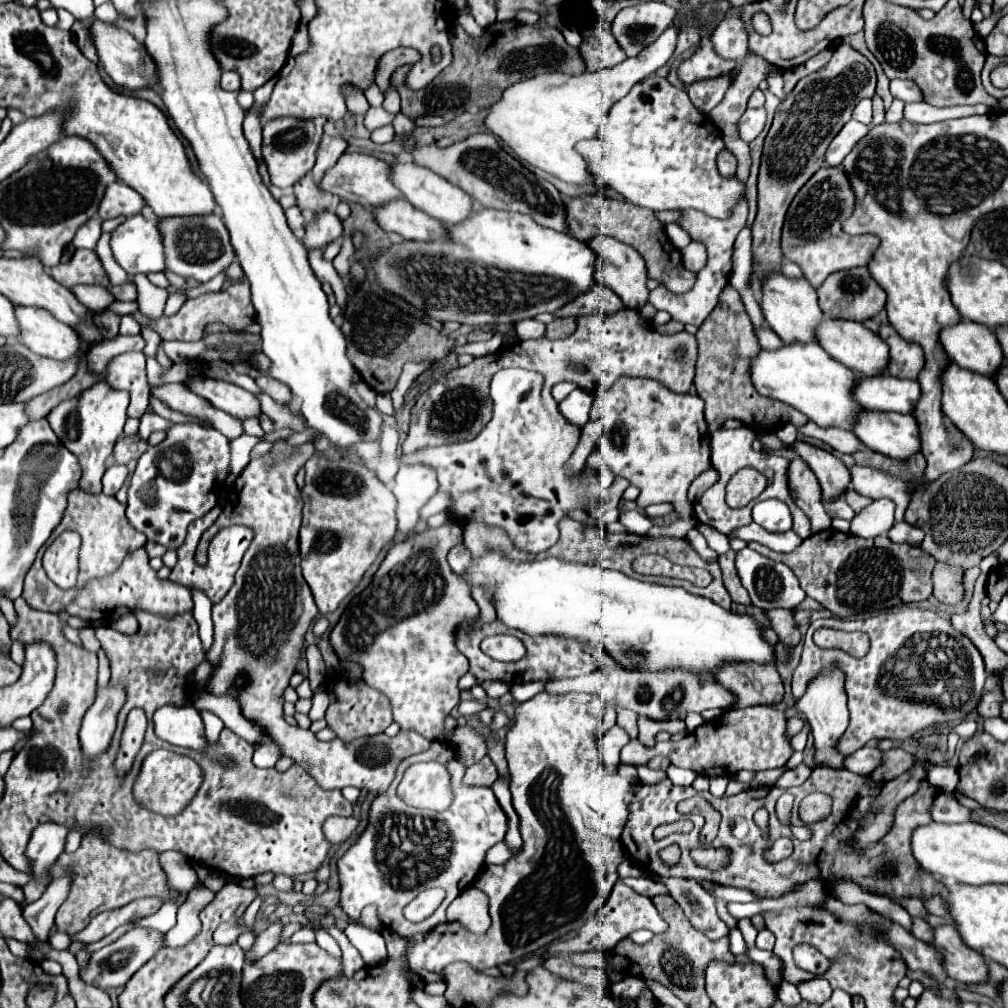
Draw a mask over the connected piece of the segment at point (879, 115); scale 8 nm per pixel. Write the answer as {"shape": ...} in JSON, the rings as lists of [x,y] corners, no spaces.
{"shape":[[[879,95],[873,97],[873,123],[871,125],[879,125],[885,121],[885,107],[883,107],[883,99]]]}

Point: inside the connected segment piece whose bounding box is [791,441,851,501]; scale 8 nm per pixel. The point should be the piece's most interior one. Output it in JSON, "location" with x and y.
{"location":[834,478]}

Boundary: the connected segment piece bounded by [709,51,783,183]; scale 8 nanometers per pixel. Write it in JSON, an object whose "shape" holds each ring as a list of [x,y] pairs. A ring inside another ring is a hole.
{"shape":[[[747,53],[745,55],[745,59],[743,61],[739,61],[739,65],[737,65],[737,71],[735,71],[735,77],[733,77],[733,81],[731,81],[731,87],[727,89],[727,93],[725,93],[725,97],[723,97],[723,101],[709,113],[709,117],[711,117],[711,121],[715,123],[715,127],[719,129],[719,133],[721,133],[721,137],[723,137],[723,143],[725,143],[725,147],[727,149],[731,149],[731,153],[739,159],[739,165],[737,165],[737,179],[741,181],[741,183],[745,183],[747,181],[747,177],[749,177],[749,169],[751,169],[751,155],[749,155],[749,145],[745,143],[745,141],[741,141],[739,139],[739,135],[737,135],[737,123],[739,123],[739,119],[741,119],[741,115],[745,113],[745,107],[747,107],[747,101],[749,101],[749,97],[751,97],[751,93],[759,87],[759,83],[761,81],[765,81],[771,73],[779,73],[779,75],[783,75],[783,71],[781,69],[777,69],[775,65],[771,65],[765,57],[761,57],[761,55],[757,55],[757,53]]]}

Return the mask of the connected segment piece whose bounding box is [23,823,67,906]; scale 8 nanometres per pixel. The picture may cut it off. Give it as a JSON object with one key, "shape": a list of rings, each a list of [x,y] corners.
{"shape":[[[43,823],[33,831],[27,845],[27,857],[33,861],[33,885],[23,887],[25,906],[39,899],[45,891],[45,869],[63,853],[65,837],[67,827],[57,823]]]}

